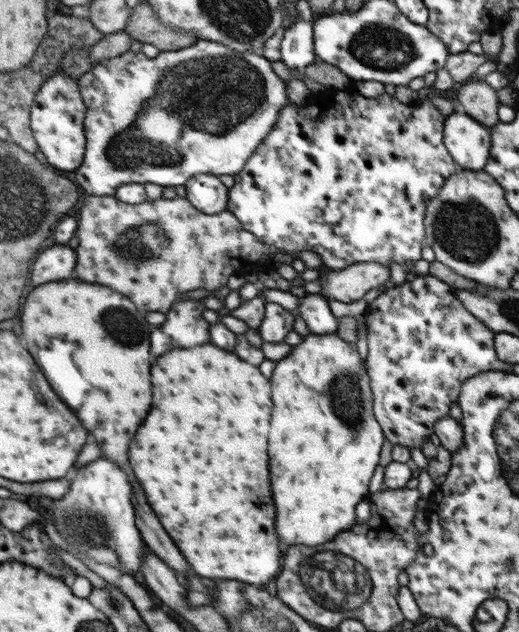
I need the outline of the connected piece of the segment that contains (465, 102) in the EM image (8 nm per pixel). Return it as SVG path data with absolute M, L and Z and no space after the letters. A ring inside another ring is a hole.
M482 79L477 81L463 81L456 93L456 99L462 111L475 119L480 125L490 127L498 124L496 119L496 91L490 89Z

